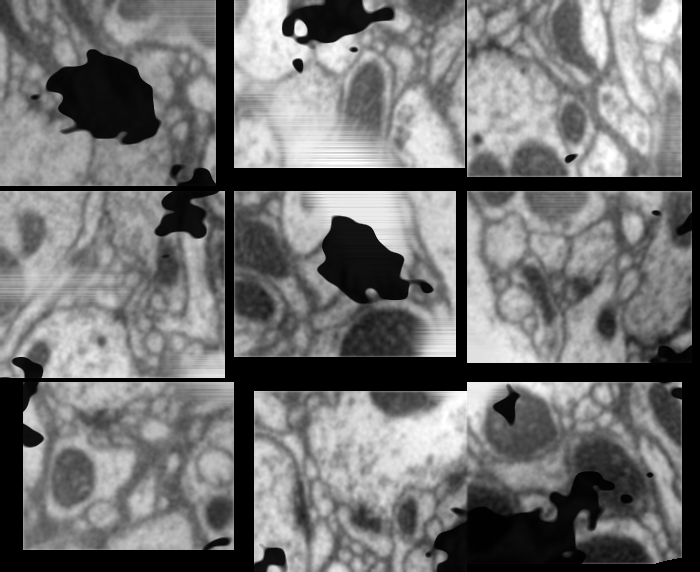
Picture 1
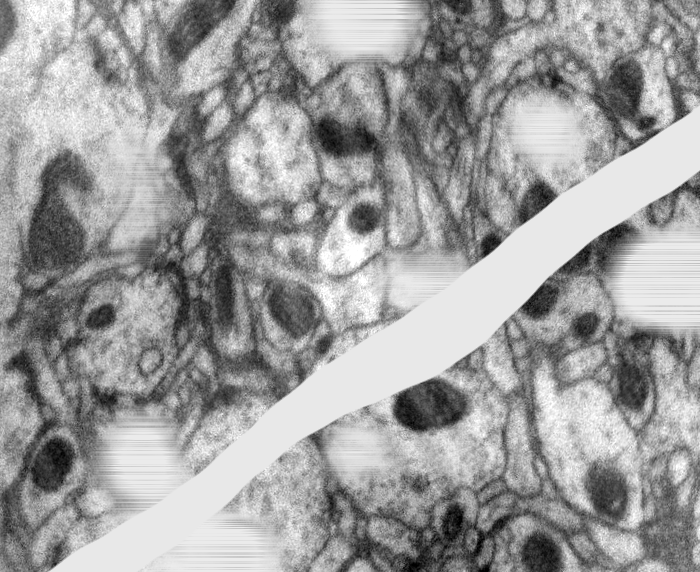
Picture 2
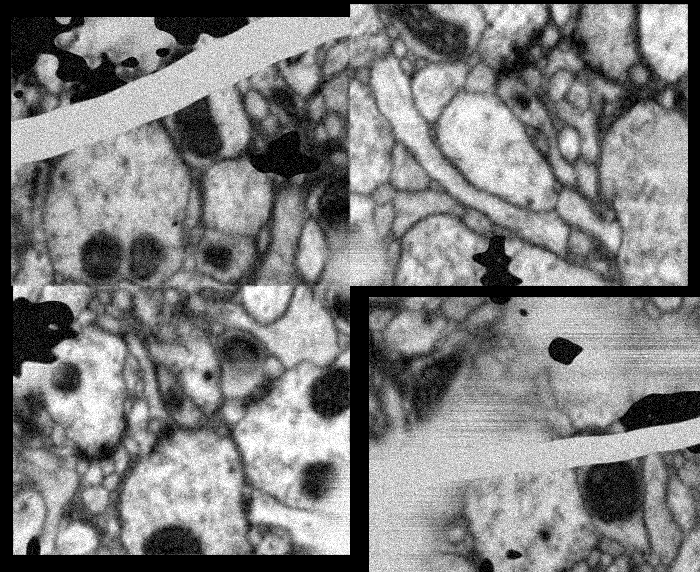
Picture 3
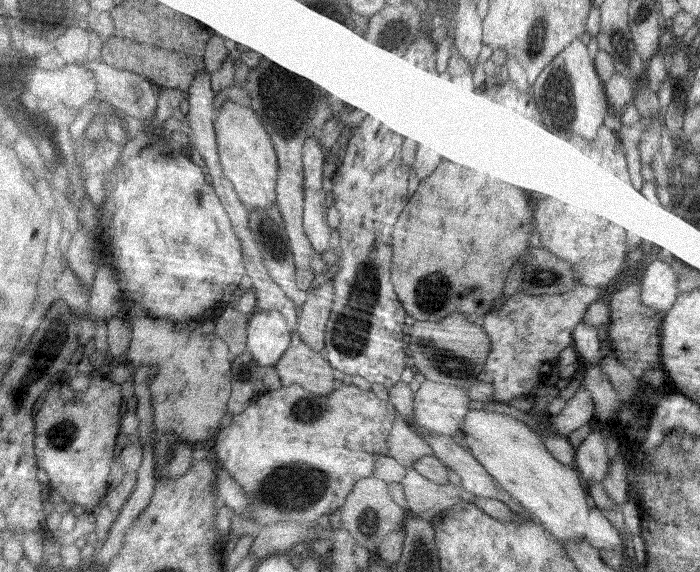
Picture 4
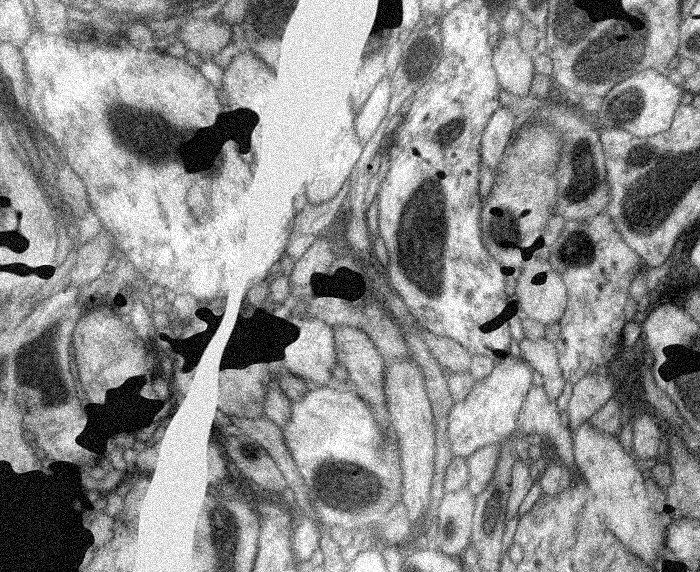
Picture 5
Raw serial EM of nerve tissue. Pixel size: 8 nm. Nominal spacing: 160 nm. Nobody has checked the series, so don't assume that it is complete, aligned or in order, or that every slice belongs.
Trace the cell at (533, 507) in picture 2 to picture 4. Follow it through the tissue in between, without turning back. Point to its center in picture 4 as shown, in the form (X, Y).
(427, 497)

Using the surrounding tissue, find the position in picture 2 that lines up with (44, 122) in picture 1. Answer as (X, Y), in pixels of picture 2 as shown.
(117, 79)

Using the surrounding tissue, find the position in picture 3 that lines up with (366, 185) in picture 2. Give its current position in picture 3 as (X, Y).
(644, 527)

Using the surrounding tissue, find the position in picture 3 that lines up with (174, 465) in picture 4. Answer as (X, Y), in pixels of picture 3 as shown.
(179, 435)

